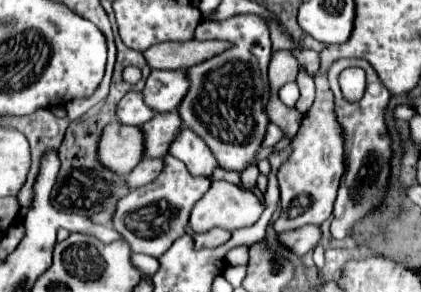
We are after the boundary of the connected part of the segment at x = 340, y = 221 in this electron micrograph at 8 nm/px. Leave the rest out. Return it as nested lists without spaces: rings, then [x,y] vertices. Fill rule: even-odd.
[[[338,59],[330,65],[328,71],[328,83],[330,83],[330,91],[334,93],[334,115],[338,119],[338,123],[356,123],[354,131],[346,137],[344,143],[344,161],[346,161],[346,171],[344,177],[340,181],[340,189],[338,189],[338,197],[334,203],[334,221],[330,225],[330,233],[334,239],[346,239],[350,237],[350,229],[352,225],[362,219],[366,215],[366,211],[370,211],[370,207],[378,207],[382,201],[382,195],[386,191],[386,183],[388,183],[388,161],[390,161],[390,135],[384,123],[384,109],[388,105],[390,93],[388,89],[382,85],[382,81],[378,79],[376,71],[372,69],[372,65],[364,59]],[[346,67],[362,67],[366,71],[366,93],[358,103],[348,103],[338,87],[338,75],[342,69]]]

